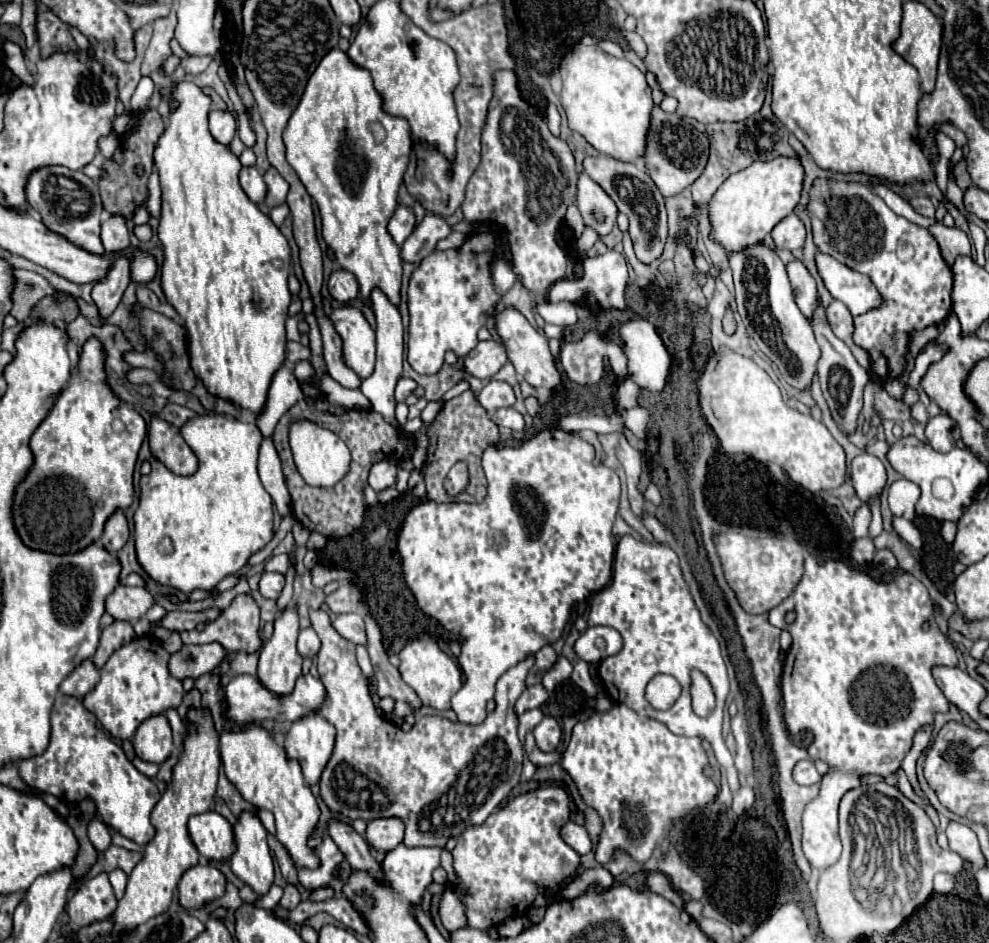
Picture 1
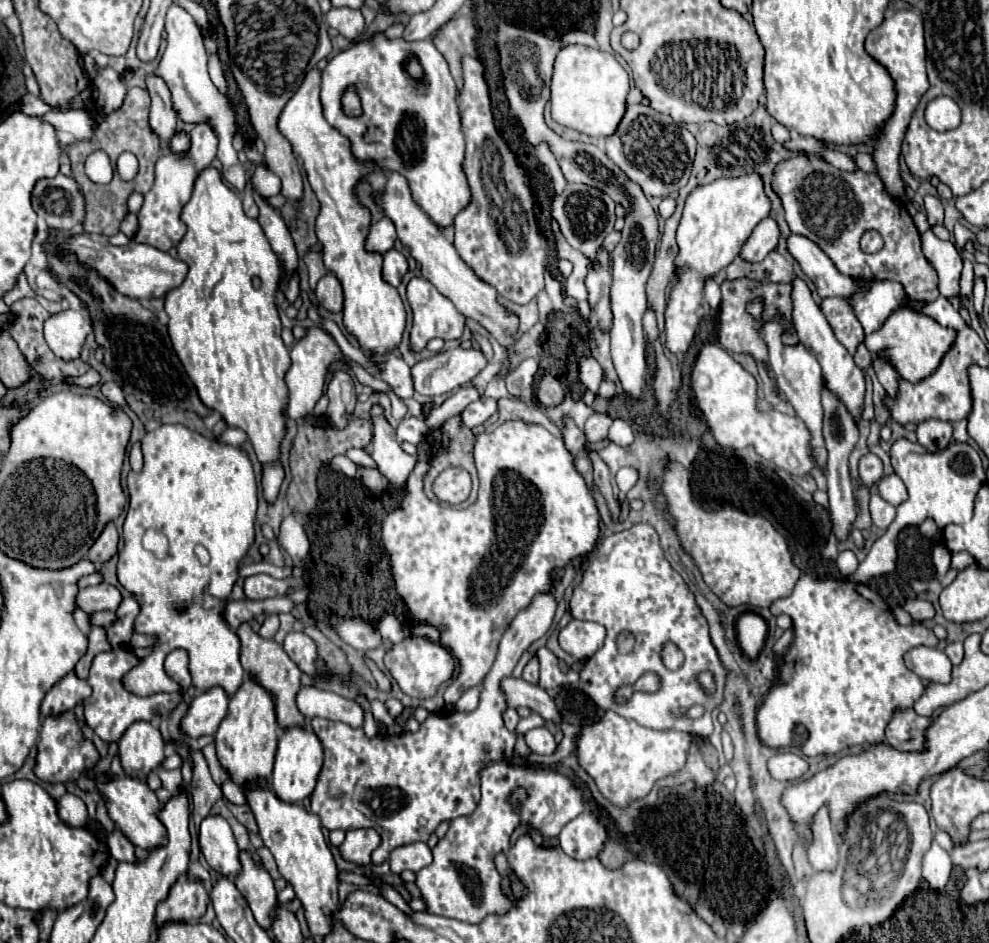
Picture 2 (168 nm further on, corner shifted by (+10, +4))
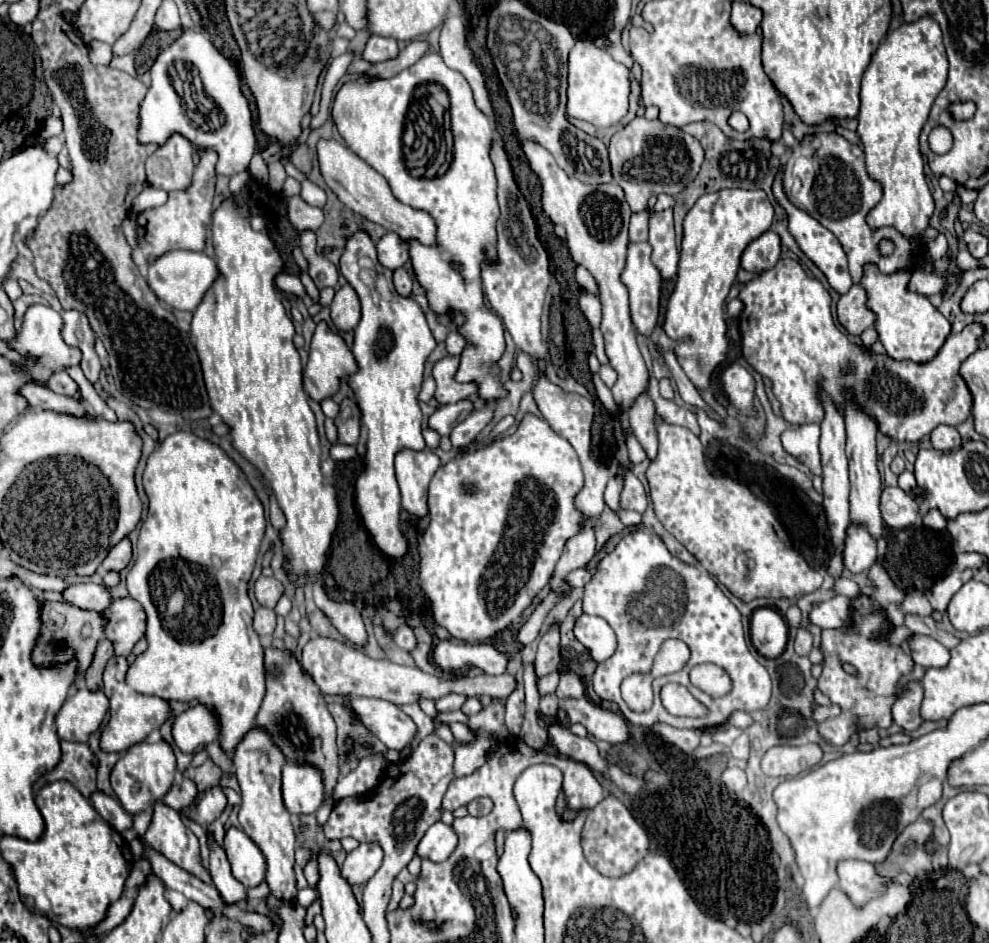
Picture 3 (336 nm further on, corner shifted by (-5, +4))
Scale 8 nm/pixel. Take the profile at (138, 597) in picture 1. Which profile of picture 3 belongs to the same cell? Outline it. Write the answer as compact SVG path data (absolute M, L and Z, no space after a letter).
M75 583L61 591L63 601L79 607L79 609L91 609L91 611L103 611L111 603L111 595L103 585L95 583Z

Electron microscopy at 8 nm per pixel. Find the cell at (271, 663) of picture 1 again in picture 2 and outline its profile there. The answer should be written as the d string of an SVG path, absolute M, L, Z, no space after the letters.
M246 675L240 689L234 693L228 715L220 723L214 739L216 751L222 765L228 769L232 781L236 785L244 785L254 779L270 779L272 777L272 763L278 743L278 719L276 719L276 697L268 693L254 677Z

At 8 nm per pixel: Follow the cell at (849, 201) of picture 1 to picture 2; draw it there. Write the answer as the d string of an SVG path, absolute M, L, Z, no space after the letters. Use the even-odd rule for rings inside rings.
M800 155L778 165L772 187L782 199L792 233L814 241L834 261L840 273L854 279L898 281L910 301L936 301L940 295L938 273L922 253L920 233L906 207L888 195L878 175L862 173L860 169L846 173L824 159ZM782 169L792 169L794 173L780 173ZM872 229L882 235L884 247L876 253L864 253L860 249L860 237Z

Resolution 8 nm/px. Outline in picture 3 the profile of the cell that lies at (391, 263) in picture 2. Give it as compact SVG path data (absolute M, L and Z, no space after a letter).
M405 267L393 271L393 285L395 285L395 291L397 291L401 297L409 297L409 295L411 295L413 279L411 279L411 275L407 273Z

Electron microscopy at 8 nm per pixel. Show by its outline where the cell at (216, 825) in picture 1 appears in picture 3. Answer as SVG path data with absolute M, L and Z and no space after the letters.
M231 827L225 833L223 847L227 851L227 859L233 869L233 877L243 883L247 889L257 887L265 879L267 863L261 849L243 833L241 829Z

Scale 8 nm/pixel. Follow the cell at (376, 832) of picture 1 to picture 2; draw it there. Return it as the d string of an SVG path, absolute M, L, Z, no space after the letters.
M352 829L346 833L340 853L344 859L356 865L370 865L372 851L380 845L380 835L376 829Z

